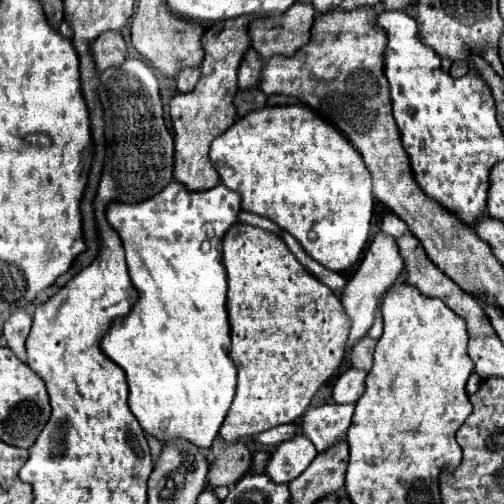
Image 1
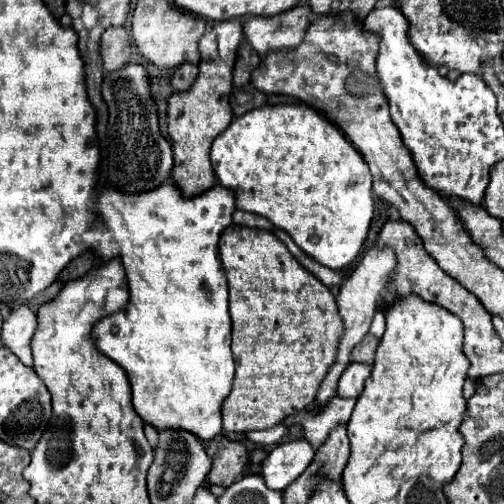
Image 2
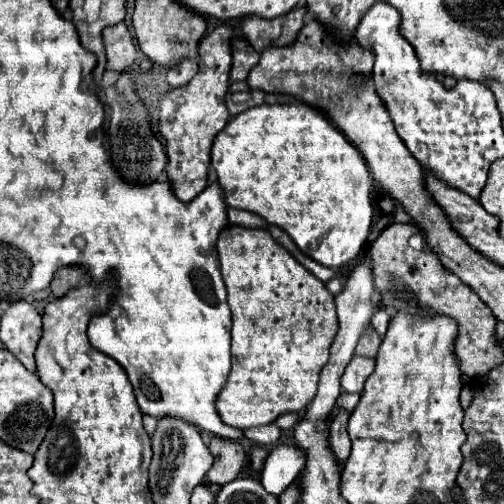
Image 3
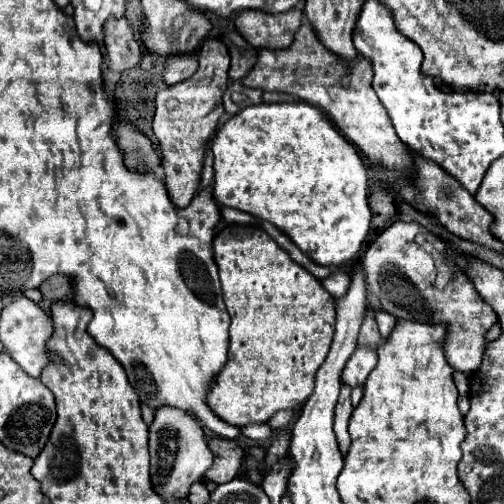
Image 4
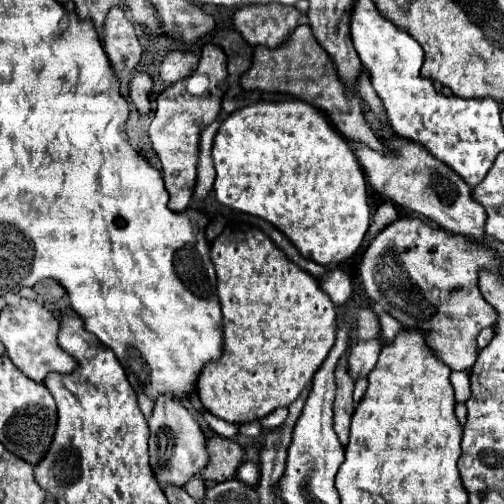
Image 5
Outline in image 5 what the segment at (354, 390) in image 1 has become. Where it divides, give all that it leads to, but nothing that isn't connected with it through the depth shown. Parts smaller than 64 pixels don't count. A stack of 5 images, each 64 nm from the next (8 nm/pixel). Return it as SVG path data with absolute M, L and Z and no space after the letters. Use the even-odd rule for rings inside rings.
M380 338L358 340L352 346L352 352L348 356L348 366L350 366L350 372L352 372L354 380L370 374L370 370L376 366L380 350L382 350L382 340Z

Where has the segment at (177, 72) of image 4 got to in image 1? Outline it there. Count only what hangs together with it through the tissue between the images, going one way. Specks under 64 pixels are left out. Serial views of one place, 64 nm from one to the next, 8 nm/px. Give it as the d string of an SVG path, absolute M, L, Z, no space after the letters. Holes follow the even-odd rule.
M184 68L176 76L176 88L180 92L190 92L196 86L198 78L200 78L200 68Z

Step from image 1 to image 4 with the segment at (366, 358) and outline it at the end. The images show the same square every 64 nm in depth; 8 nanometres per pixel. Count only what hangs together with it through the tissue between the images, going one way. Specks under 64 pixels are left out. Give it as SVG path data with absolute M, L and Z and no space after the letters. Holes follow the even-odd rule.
M368 310L364 316L364 324L360 328L358 334L358 344L360 346L370 346L370 348L378 348L378 344L382 342L382 336L378 332L378 324L374 320L374 314Z

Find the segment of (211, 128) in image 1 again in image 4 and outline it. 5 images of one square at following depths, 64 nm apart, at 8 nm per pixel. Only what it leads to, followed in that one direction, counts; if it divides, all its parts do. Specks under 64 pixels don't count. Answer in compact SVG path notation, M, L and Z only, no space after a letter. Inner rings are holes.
M206 40L198 54L200 68L192 78L178 82L170 88L164 88L156 94L156 114L152 120L152 132L156 138L156 148L162 156L164 168L164 182L170 194L170 200L176 208L186 208L196 192L200 190L200 172L204 162L206 142L216 132L220 118L224 114L222 94L228 86L228 68L230 56L226 46L220 40ZM194 81L199 81L199 86L194 86Z

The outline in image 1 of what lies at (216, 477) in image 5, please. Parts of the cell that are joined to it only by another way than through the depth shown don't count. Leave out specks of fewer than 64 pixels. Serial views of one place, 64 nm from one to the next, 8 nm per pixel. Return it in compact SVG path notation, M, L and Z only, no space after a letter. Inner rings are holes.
M218 436L214 444L204 452L210 464L210 470L208 470L210 488L234 486L250 468L252 456L250 456L250 450L242 442L228 444L226 440Z

